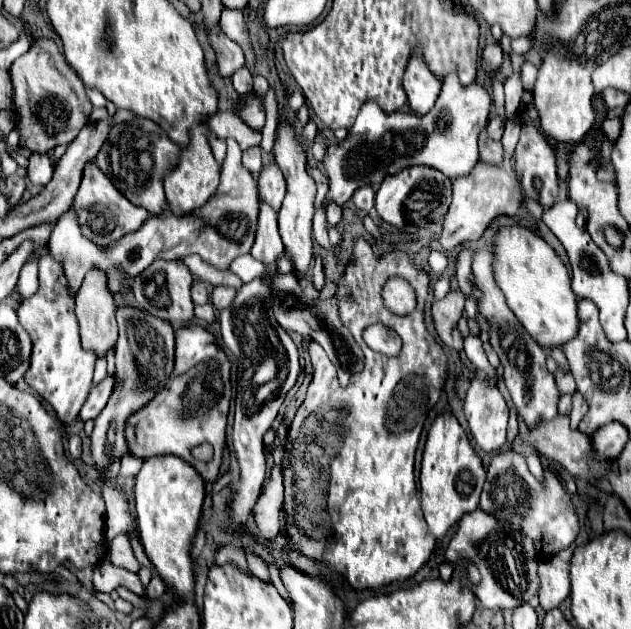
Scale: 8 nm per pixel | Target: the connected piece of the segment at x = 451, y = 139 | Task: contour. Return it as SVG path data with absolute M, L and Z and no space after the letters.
M449 73L443 79L443 89L437 99L437 105L427 115L415 115L411 111L407 111L407 113L399 111L399 113L387 115L375 105L375 101L367 101L361 107L355 127L349 131L347 139L341 143L331 143L329 153L325 153L325 157L323 157L323 165L325 165L327 177L329 177L327 203L333 199L349 199L359 187L363 187L367 183L379 185L385 179L385 175L393 175L397 169L407 167L407 165L429 165L429 167L441 169L449 179L469 175L473 165L479 161L477 139L479 139L481 129L487 127L491 105L493 105L491 95L487 93L487 89L483 85L479 85L475 81L465 87L465 85L461 85L457 73Z

